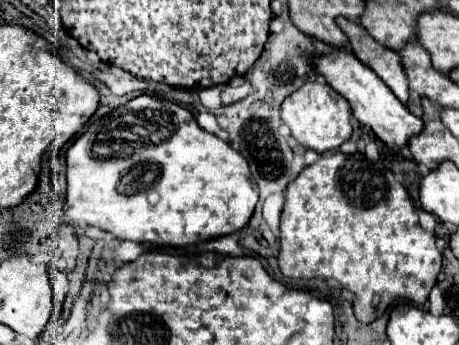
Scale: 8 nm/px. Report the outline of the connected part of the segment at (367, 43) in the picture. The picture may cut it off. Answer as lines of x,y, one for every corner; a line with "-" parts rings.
337,18
339,28
347,34
355,56
369,66
391,90
393,94
407,104
409,100
409,78
405,76
405,68
401,64
401,58
397,52
381,46
377,40
373,40
365,28
359,22
347,20
347,18

